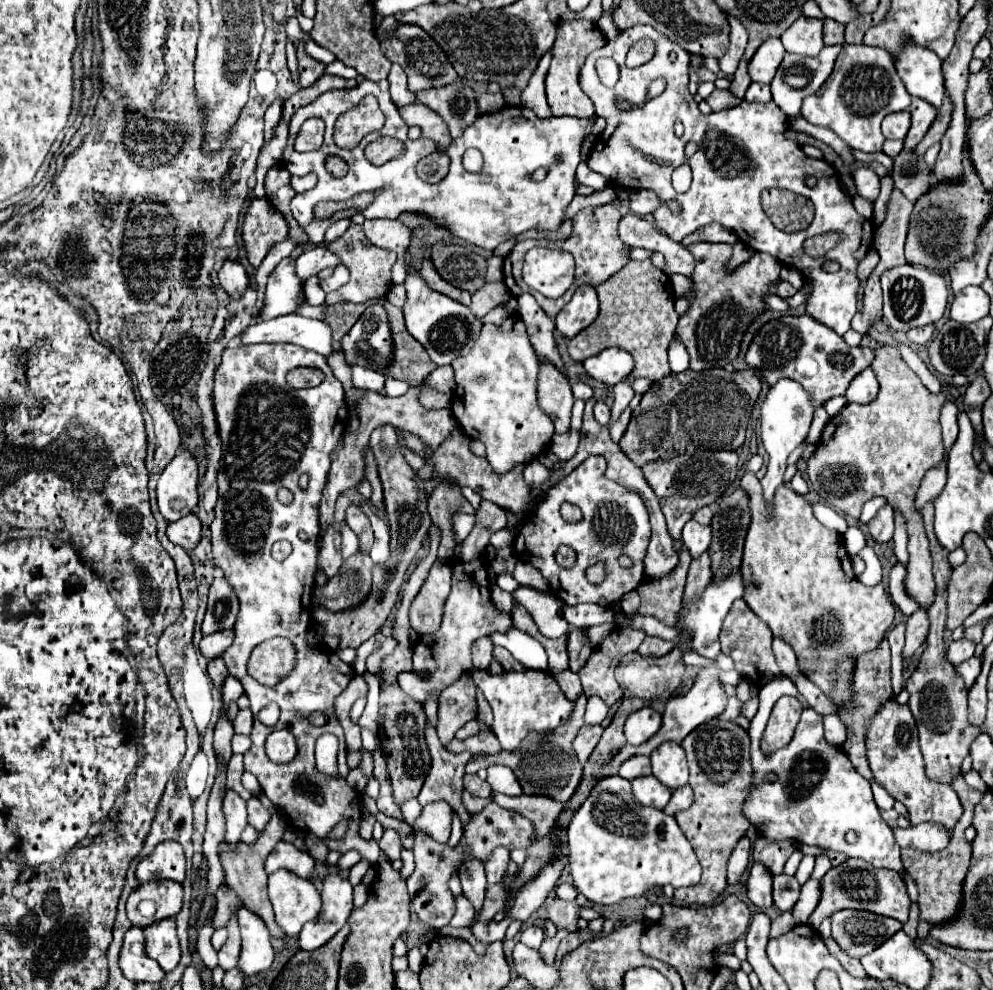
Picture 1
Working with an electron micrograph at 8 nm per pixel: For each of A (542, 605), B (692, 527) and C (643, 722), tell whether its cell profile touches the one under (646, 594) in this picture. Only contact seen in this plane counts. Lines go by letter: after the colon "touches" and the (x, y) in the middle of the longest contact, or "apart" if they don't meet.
A: apart
B: touches (688, 550)
C: apart

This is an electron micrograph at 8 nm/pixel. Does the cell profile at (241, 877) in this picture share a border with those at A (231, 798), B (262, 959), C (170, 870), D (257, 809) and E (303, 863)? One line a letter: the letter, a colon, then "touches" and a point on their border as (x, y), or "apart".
A: touches (230, 849)
B: touches (260, 918)
C: apart
D: touches (269, 822)
E: touches (267, 856)

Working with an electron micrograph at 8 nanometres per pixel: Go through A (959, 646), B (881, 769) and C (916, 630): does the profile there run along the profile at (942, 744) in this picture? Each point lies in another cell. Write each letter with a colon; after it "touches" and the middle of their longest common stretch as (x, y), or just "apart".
A: touches (947, 660)
B: touches (921, 750)
C: touches (929, 624)

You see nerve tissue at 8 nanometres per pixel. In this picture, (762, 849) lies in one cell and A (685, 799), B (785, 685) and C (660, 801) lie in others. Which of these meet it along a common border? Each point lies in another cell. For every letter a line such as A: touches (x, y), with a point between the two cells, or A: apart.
A: apart
B: touches (777, 841)
C: apart

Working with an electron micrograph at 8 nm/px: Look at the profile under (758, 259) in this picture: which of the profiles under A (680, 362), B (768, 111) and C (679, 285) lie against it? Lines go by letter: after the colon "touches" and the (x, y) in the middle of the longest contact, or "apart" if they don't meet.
A: touches (686, 349)
B: touches (771, 255)
C: touches (690, 285)

